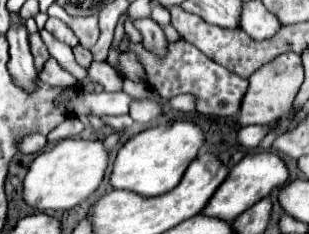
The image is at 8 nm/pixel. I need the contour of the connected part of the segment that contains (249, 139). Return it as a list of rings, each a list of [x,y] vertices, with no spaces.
[[[248,125],[248,127],[242,127],[238,131],[238,141],[242,147],[246,149],[256,149],[260,145],[260,141],[266,137],[266,133],[270,131],[270,125]]]

